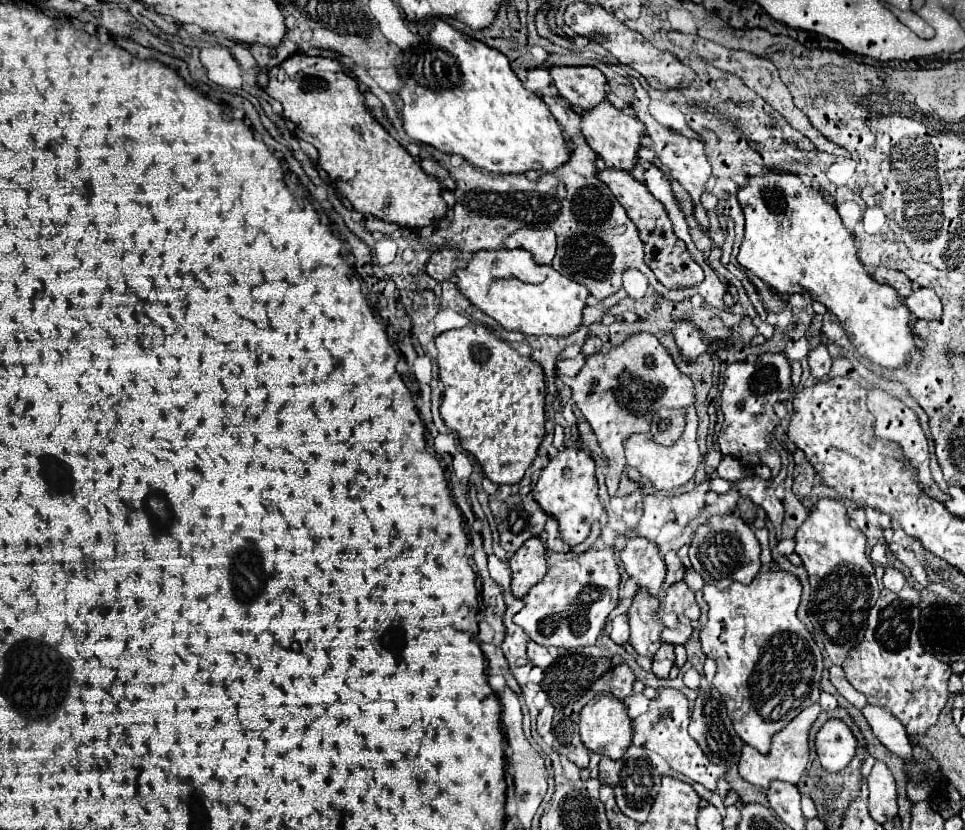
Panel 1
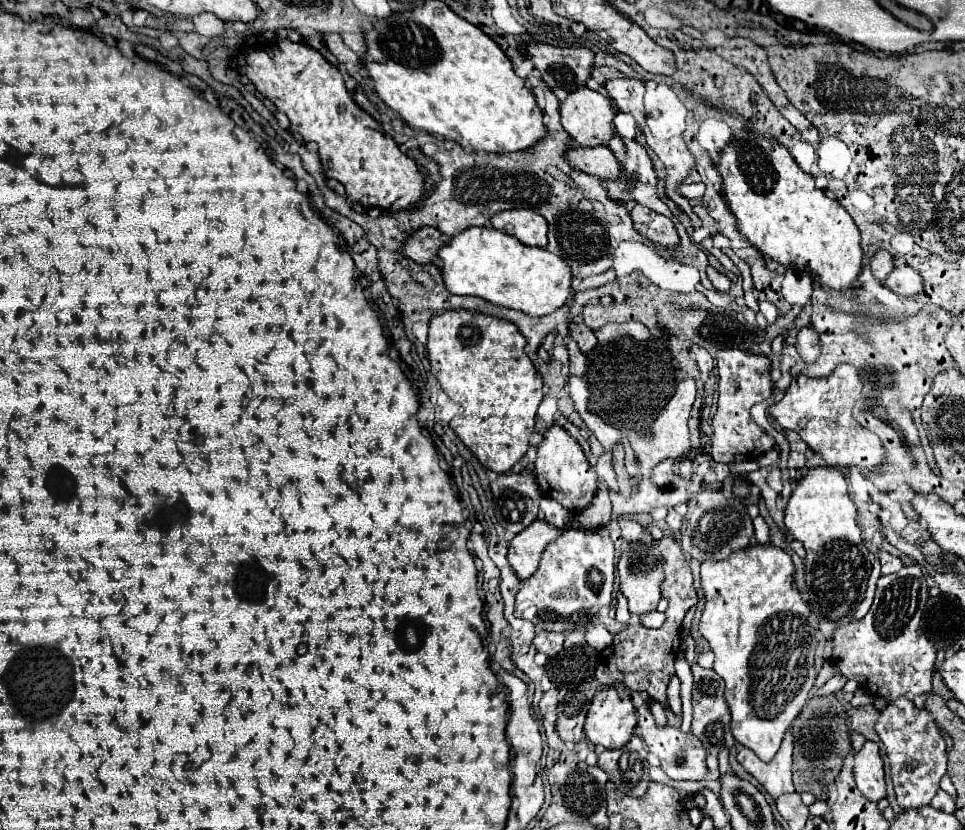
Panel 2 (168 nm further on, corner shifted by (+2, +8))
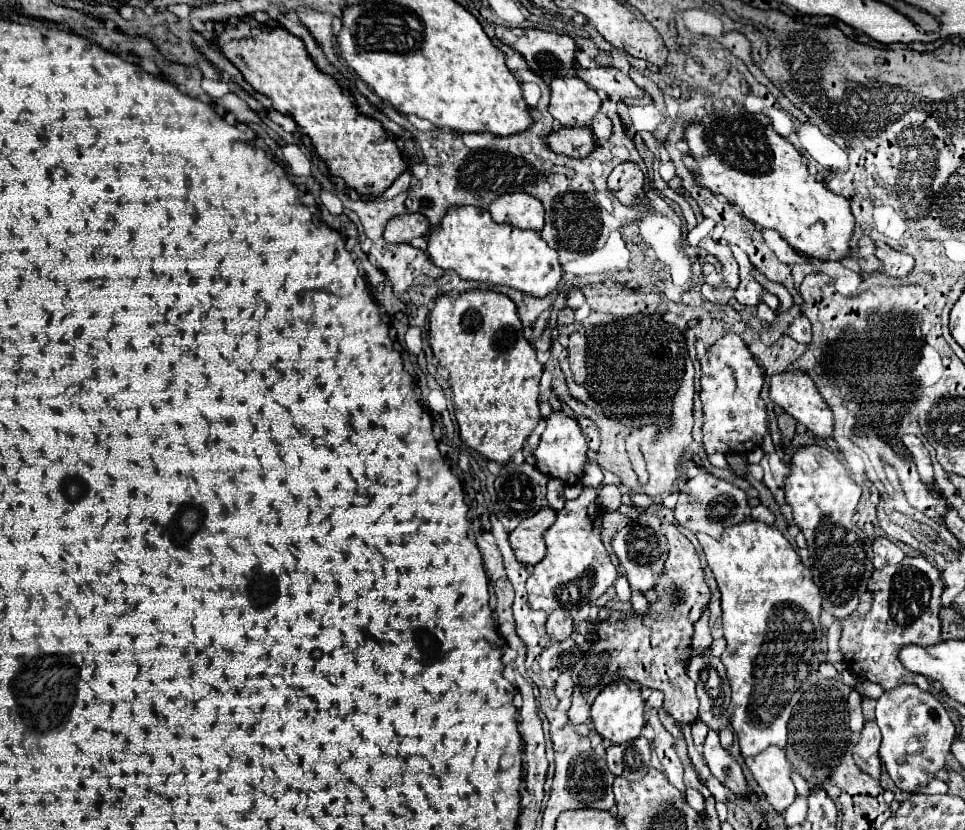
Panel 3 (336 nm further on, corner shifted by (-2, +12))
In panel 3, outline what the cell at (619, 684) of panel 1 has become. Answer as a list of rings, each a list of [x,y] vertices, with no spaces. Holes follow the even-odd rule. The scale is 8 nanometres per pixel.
[[[674,526],[666,528],[666,540],[670,546],[670,554],[666,558],[664,572],[656,580],[654,590],[656,590],[658,598],[654,604],[648,606],[648,614],[642,616],[634,610],[630,614],[624,614],[622,610],[610,610],[610,616],[594,628],[596,634],[590,640],[588,652],[572,668],[574,684],[576,684],[572,698],[576,698],[576,702],[582,702],[582,694],[588,694],[588,692],[598,694],[604,686],[608,686],[608,682],[612,682],[616,678],[630,678],[630,680],[638,682],[640,686],[664,692],[664,708],[670,712],[670,716],[674,720],[692,724],[698,718],[698,696],[696,696],[696,688],[692,686],[692,680],[686,674],[686,664],[692,658],[690,644],[692,644],[692,634],[694,634],[694,622],[702,616],[704,608],[710,602],[710,588],[704,582],[704,572],[702,572],[696,548],[682,532],[676,532],[676,530],[678,528],[674,528]]]

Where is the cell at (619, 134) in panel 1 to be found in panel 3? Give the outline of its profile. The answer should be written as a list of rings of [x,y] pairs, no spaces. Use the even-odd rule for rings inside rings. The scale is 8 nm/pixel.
[[[554,78],[550,82],[548,112],[562,126],[590,126],[600,110],[600,96],[580,78]]]

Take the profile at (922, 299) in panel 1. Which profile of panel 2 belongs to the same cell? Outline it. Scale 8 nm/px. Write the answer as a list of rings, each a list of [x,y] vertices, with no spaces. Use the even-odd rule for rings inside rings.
[[[902,266],[902,268],[894,268],[894,272],[886,278],[886,286],[892,292],[910,298],[910,296],[916,296],[922,292],[924,280],[922,280],[920,272],[916,272],[914,268]]]

